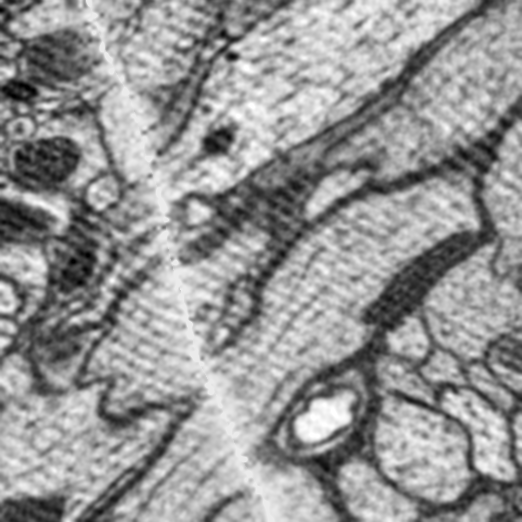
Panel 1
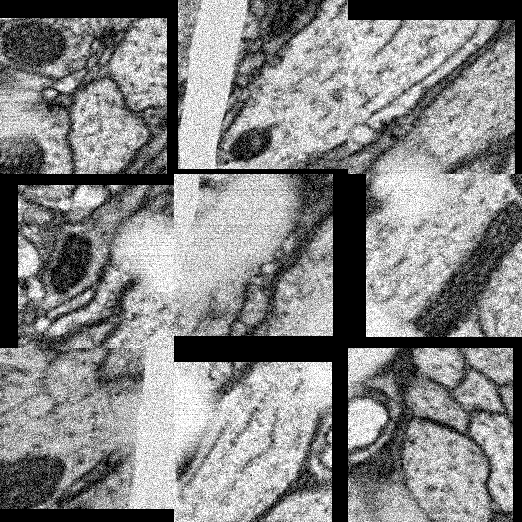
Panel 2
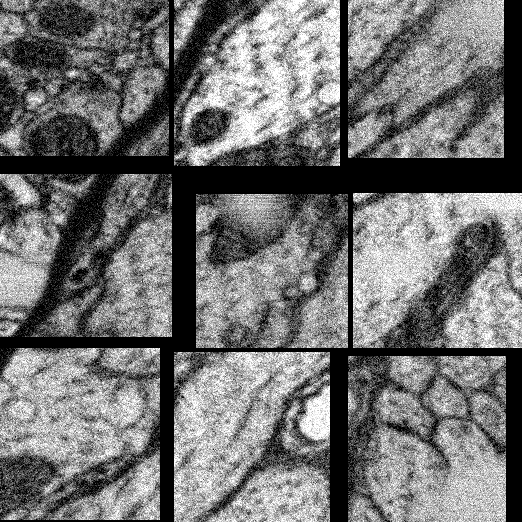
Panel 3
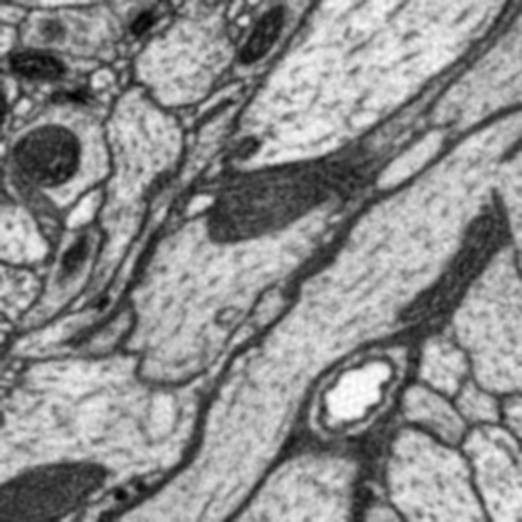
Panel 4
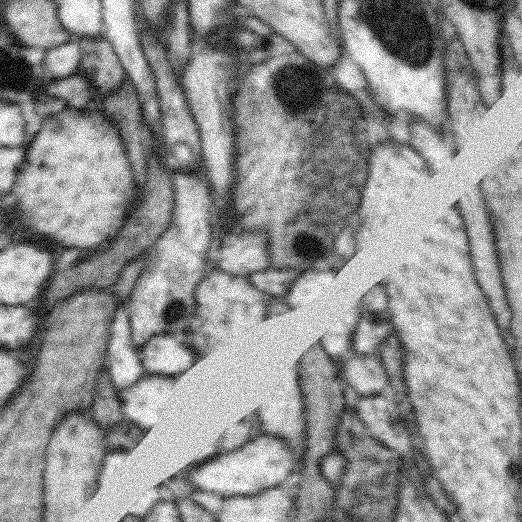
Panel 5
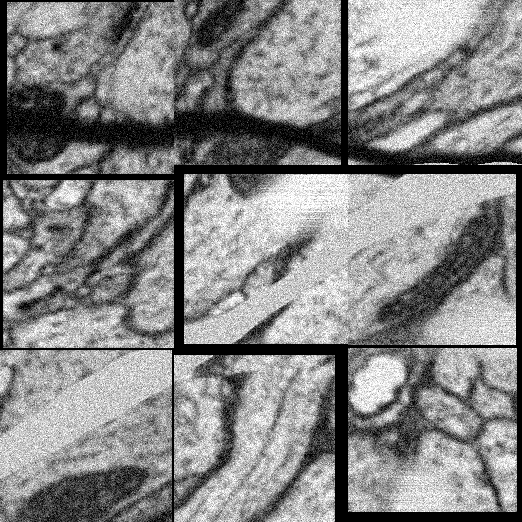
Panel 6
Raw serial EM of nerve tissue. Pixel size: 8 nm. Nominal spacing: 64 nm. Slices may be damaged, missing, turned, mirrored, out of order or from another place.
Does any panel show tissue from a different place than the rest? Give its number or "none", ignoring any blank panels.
5

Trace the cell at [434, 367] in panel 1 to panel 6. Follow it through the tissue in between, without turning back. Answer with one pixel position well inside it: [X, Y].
[488, 403]

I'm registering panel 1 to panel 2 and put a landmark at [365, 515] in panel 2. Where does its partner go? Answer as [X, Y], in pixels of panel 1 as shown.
[333, 501]

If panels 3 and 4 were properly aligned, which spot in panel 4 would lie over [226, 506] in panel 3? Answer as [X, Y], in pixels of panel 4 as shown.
[243, 510]

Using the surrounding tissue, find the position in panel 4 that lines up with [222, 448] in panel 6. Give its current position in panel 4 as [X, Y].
[197, 448]

